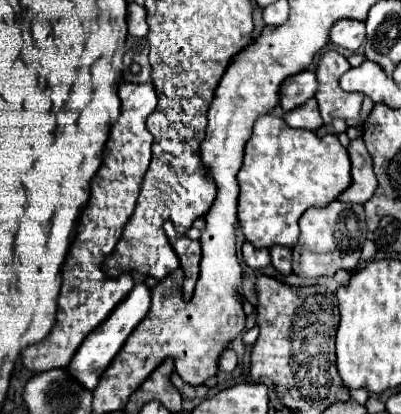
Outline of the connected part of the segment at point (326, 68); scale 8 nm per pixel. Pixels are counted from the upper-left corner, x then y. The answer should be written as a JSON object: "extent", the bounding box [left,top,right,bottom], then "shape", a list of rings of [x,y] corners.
{"extent":[315,50,363,124],"shape":[[[329,50],[321,56],[317,64],[317,80],[319,90],[315,94],[315,100],[319,104],[319,112],[325,124],[329,124],[333,118],[343,120],[361,120],[361,102],[363,94],[359,92],[345,92],[339,86],[339,78],[343,72],[347,72],[351,66],[343,54],[337,50]]]}

